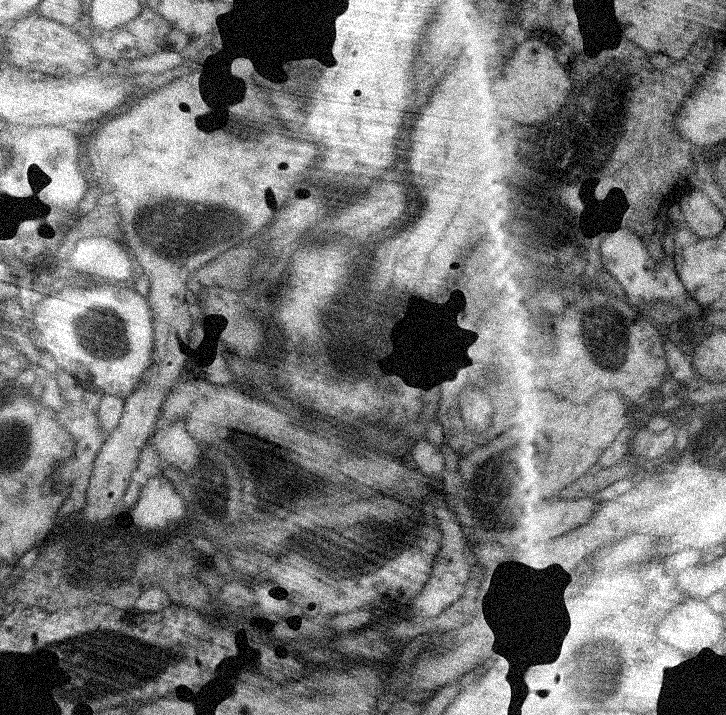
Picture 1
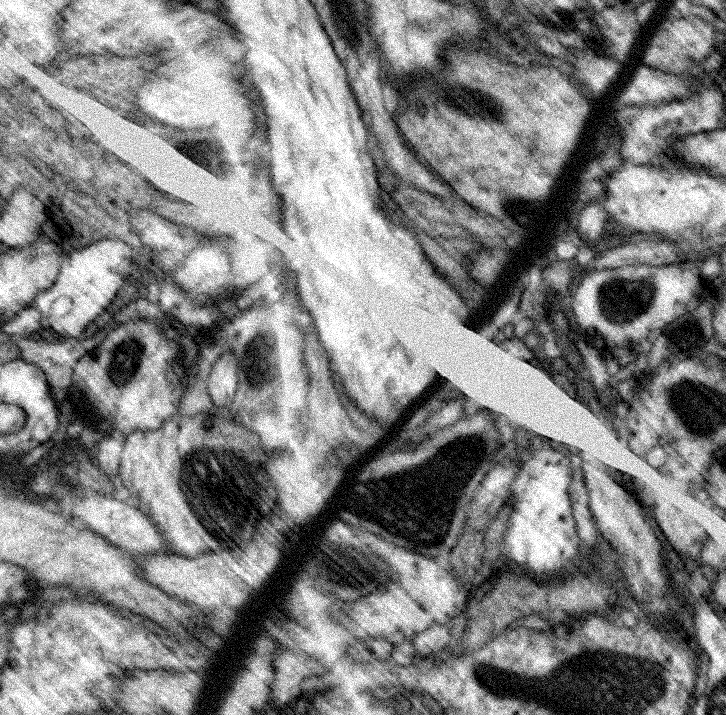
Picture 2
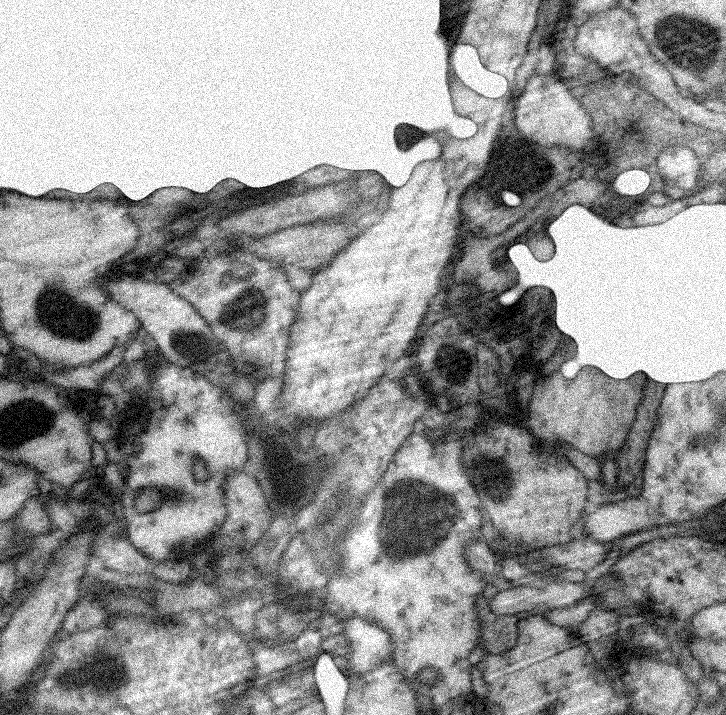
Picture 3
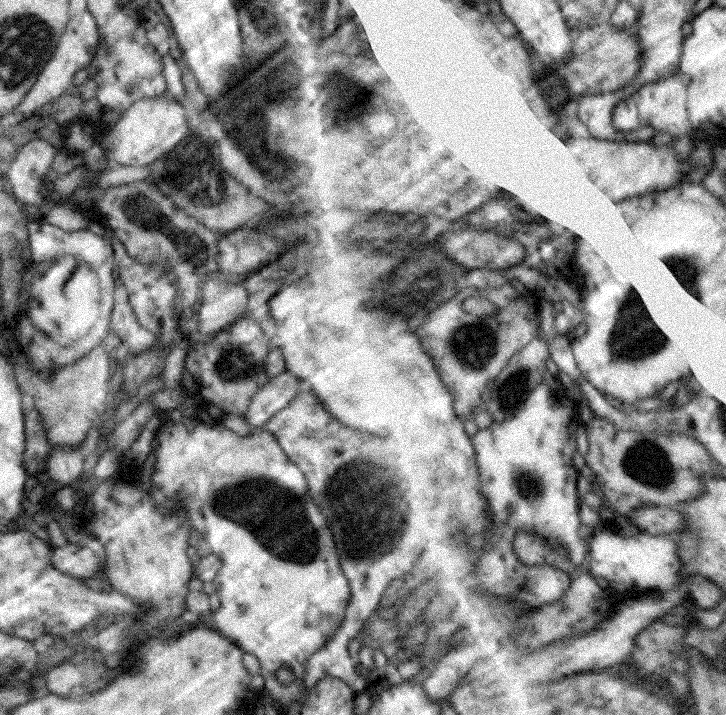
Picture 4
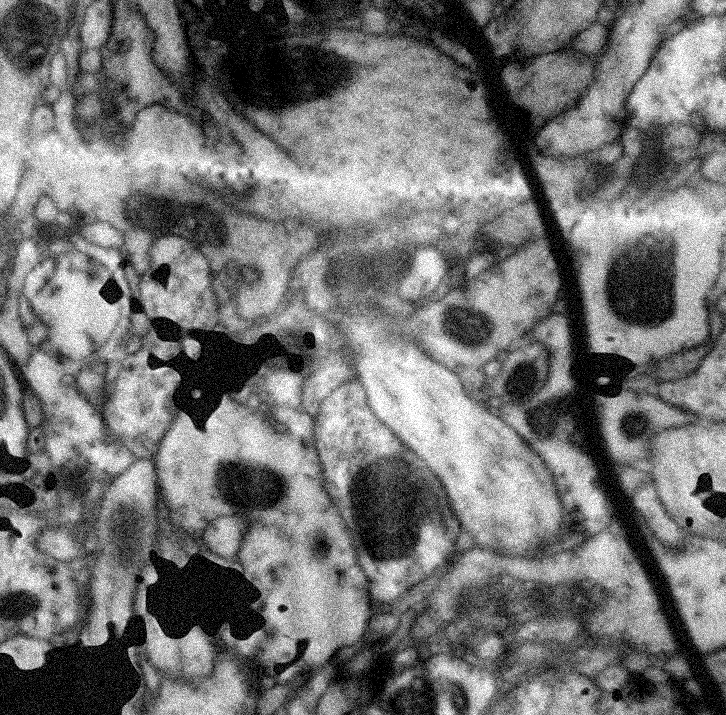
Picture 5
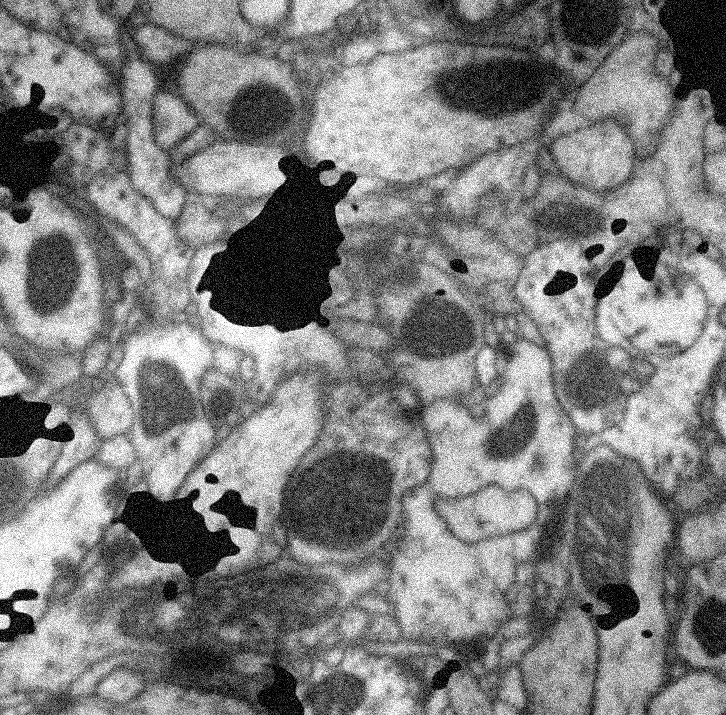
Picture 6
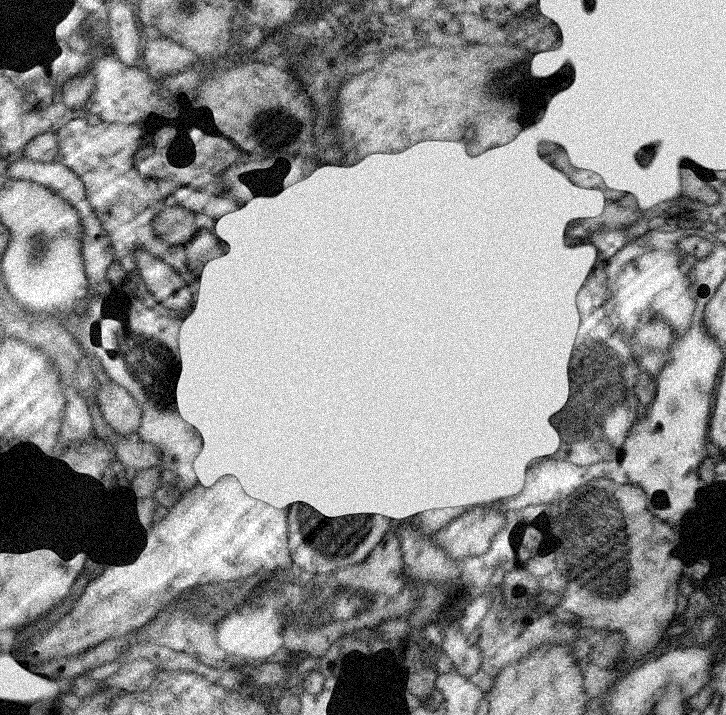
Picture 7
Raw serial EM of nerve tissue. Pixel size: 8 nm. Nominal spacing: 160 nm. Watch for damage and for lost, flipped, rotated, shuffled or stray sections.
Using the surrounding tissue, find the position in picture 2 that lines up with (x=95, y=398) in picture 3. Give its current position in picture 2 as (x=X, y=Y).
(x=609, y=373)

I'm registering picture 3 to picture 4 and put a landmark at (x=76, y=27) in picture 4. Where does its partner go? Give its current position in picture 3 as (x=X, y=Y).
(x=634, y=23)

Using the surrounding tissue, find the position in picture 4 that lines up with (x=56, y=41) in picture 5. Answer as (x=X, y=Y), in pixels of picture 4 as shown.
(x=39, y=49)

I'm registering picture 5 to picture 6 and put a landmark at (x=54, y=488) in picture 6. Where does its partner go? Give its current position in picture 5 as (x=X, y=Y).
(x=642, y=498)

